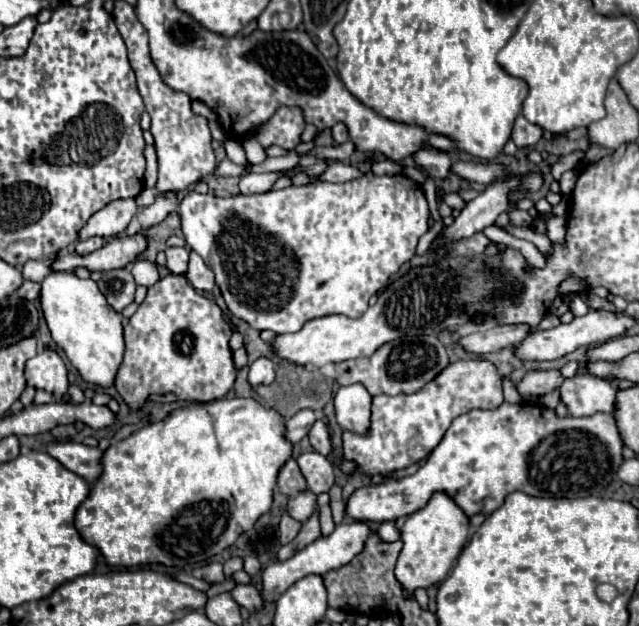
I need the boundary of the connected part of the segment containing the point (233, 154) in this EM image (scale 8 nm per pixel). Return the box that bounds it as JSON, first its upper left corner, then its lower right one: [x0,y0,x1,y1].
[225,139,248,165]

